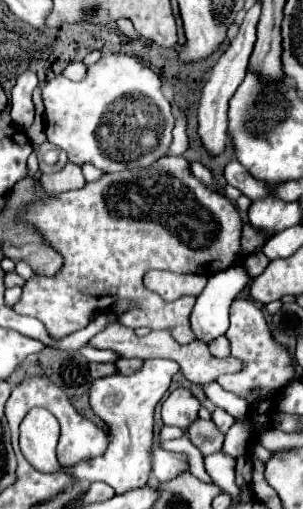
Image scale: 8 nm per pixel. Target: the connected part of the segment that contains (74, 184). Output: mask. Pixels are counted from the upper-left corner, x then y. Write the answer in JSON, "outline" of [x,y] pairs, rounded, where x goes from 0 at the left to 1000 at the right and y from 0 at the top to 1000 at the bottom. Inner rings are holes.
{"outline":[[[224,320],[205,336],[172,340],[172,344],[139,344],[132,352],[139,367],[152,371],[152,379],[191,383],[191,379],[218,379],[218,375],[244,375],[244,371],[271,371],[284,363],[284,352],[264,336],[264,328]]]}

